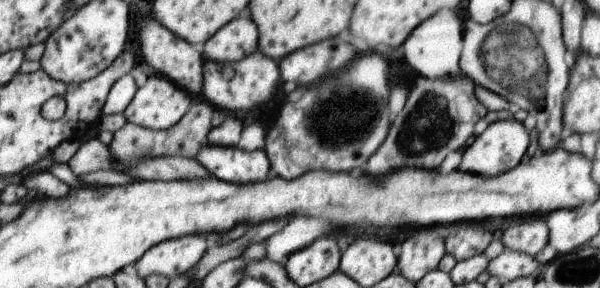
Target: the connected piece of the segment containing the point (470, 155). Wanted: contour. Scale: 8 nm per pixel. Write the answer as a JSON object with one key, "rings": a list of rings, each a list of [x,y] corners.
{"rings":[[[513,118],[490,123],[481,134],[476,135],[476,140],[464,150],[458,170],[468,172],[468,174],[478,174],[478,176],[498,176],[498,174],[514,168],[526,156],[528,133],[528,130],[524,130],[524,124],[516,122]]]}

